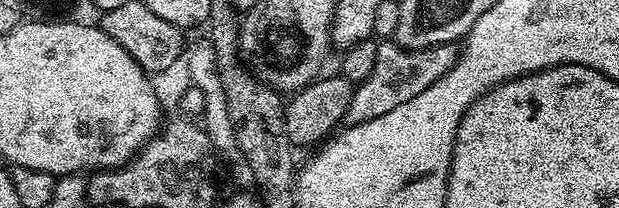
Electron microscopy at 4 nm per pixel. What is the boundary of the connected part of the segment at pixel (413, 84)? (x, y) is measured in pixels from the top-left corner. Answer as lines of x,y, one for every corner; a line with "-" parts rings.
392,40
381,41
377,48
375,67
364,81
354,87
345,125
355,126
368,120
376,120
376,116
392,112
392,108
412,100
412,96
420,96
420,92
424,92
428,84
434,84
445,72
451,70
454,63
458,62
459,53
459,47
451,43
430,46
428,49
405,50

